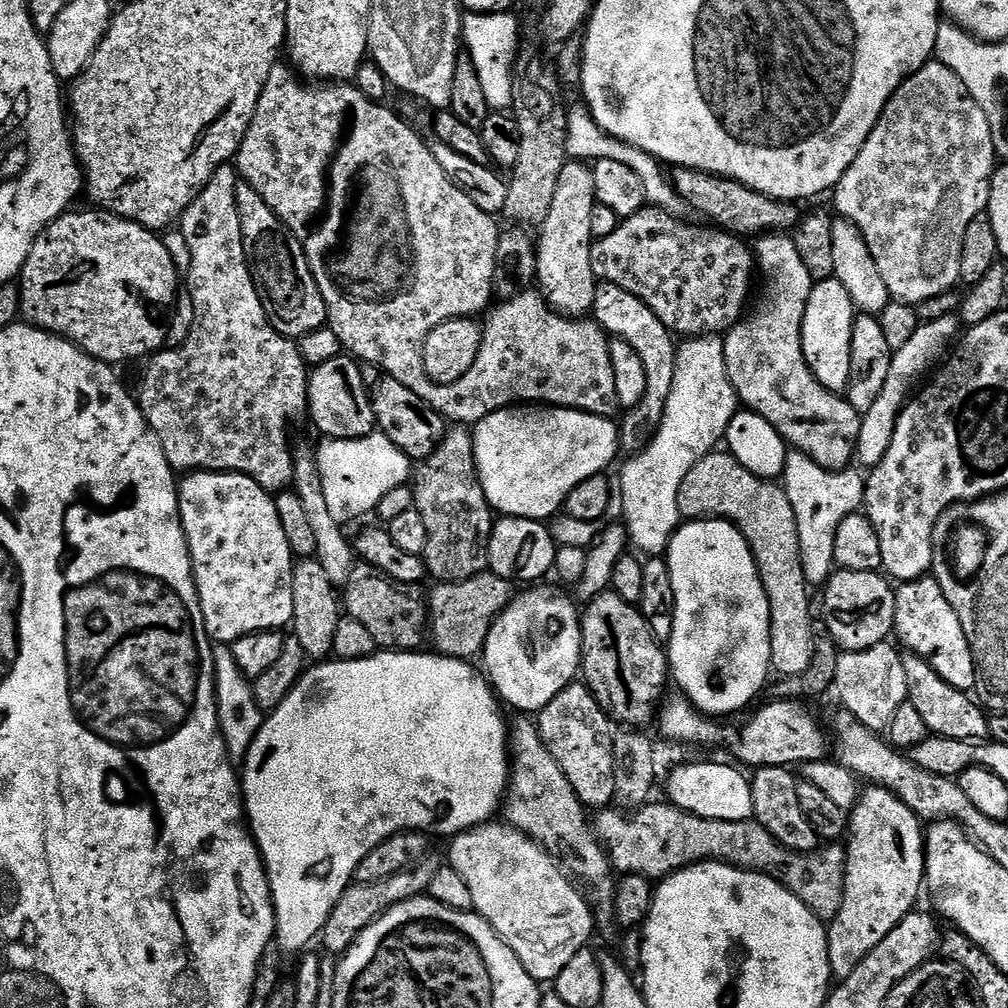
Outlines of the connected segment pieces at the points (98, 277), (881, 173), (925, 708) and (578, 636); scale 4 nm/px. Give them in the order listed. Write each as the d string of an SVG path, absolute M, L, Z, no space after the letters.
M103 210L76 211L69 211L49 224L34 242L18 277L20 315L27 323L72 341L109 366L117 366L123 360L143 361L169 343L168 319L176 304L176 291L182 288L176 260L153 229Z
M929 62L900 83L858 158L837 182L837 213L860 231L893 301L920 306L961 283L959 267L966 228L987 209L992 173L998 167L992 134L982 106L974 102L962 78L950 66Z
M905 655L904 669L908 687L907 701L921 714L922 721L931 735L973 742L989 739L989 717L985 709L969 693L959 692L957 688L947 684L921 656Z
M532 586L521 594L513 595L512 601L504 608L504 613L490 626L490 634L484 643L482 661L488 667L487 679L490 681L497 697L505 705L517 708L520 714L538 714L562 690L577 679L582 668L582 634L580 633L581 613L576 612L577 601L571 595L559 592L556 588Z

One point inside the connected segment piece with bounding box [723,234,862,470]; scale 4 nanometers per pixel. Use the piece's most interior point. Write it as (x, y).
(765, 362)

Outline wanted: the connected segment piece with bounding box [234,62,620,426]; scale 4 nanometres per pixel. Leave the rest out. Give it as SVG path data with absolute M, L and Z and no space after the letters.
M277 62L270 70L270 78L266 78L266 86L262 90L262 94L258 98L258 106L254 110L254 118L250 122L250 126L246 130L246 134L242 138L240 143L240 149L236 151L234 157L235 167L238 169L238 176L243 183L248 184L254 190L258 190L258 194L262 194L262 198L266 202L266 206L270 206L270 210L274 210L274 214L278 214L278 218L284 225L286 225L293 234L298 238L298 242L302 242L304 247L304 253L306 258L310 262L310 270L314 274L314 282L318 282L318 290L322 290L322 298L326 302L328 307L328 324L334 330L334 334L338 334L340 343L345 353L351 354L357 361L372 364L374 367L379 368L384 376L392 376L398 382L402 382L402 386L406 386L410 390L414 390L414 394L418 394L418 398L422 398L422 402L426 402L438 415L444 417L445 421L451 422L456 426L475 426L478 421L482 418L486 418L491 412L496 412L499 408L507 408L515 405L517 402L551 402L555 407L558 408L576 408L580 412L589 412L595 416L606 416L609 418L615 417L620 408L618 402L618 390L614 390L614 362L610 362L610 337L599 324L596 323L595 319L592 318L569 318L567 316L561 316L559 312L553 312L548 307L547 300L544 299L543 295L536 290L524 290L521 291L513 300L507 302L497 303L497 308L489 314L488 320L483 321L484 325L484 341L480 347L480 358L478 361L478 373L484 380L504 380L504 384L508 388L512 388L512 392L476 392L476 375L475 371L467 372L458 382L453 384L435 384L433 380L428 377L426 370L424 369L424 343L426 338L430 334L430 330L434 330L434 326L438 326L442 322L447 320L459 320L461 318L476 318L481 314L480 311L487 306L491 300L494 300L494 285L492 279L496 273L496 251L498 250L498 242L500 241L501 229L496 228L493 213L483 212L478 210L478 206L474 206L474 202L470 202L470 198L457 184L454 183L446 174L446 170L442 170L442 166L438 166L438 158L434 158L429 141L424 141L406 121L400 116L395 116L394 113L388 109L388 106L384 104L376 104L370 98L366 98L361 92L348 82L320 82L312 83L305 82L287 63Z

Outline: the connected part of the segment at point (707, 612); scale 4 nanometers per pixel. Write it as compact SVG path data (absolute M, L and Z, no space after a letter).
M689 520L681 523L676 533L672 535L672 541L668 543L666 559L670 570L670 582L674 582L674 602L676 603L673 635L666 641L671 679L680 687L677 689L687 696L692 706L705 716L725 718L724 716L730 715L731 712L740 712L763 690L764 683L766 688L769 683L768 672L773 671L770 650L770 602L766 598L766 590L762 586L762 578L758 574L758 566L756 559L752 557L750 546L742 533L729 520Z

